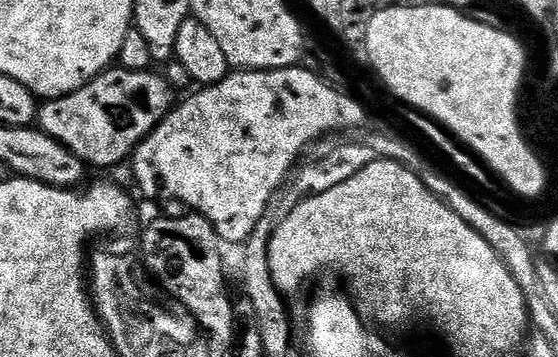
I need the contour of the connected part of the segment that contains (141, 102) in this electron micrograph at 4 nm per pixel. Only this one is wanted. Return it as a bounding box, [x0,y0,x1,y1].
[36,67,172,168]

